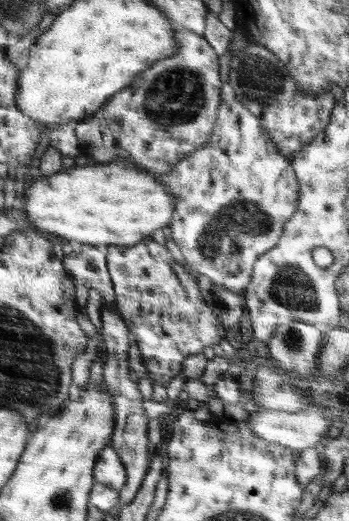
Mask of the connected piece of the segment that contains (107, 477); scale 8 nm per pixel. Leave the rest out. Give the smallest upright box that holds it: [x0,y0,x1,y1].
[93,445,127,491]

